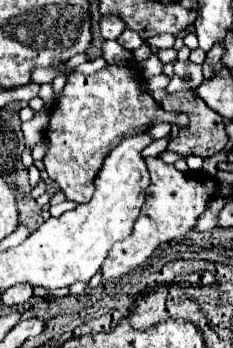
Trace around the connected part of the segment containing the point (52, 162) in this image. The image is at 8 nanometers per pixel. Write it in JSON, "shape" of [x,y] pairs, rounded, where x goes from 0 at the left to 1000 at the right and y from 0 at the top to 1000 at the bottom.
{"shape":[[[455,190],[446,201],[412,207],[403,218],[352,218],[335,207],[309,207],[292,218],[292,236],[266,259],[266,276],[223,310],[215,328],[215,356],[206,356],[206,408],[215,425],[189,448],[189,477],[206,506],[266,540],[292,575],[318,575],[335,586],[378,580],[403,557],[403,511],[429,494],[455,448],[541,397],[592,379],[627,379],[644,362],[670,351],[712,351],[712,356],[755,356],[773,374],[807,368],[807,333],[764,328],[764,322],[712,322],[661,282],[618,259],[609,230],[601,230],[601,201],[584,207],[567,190]]]}

